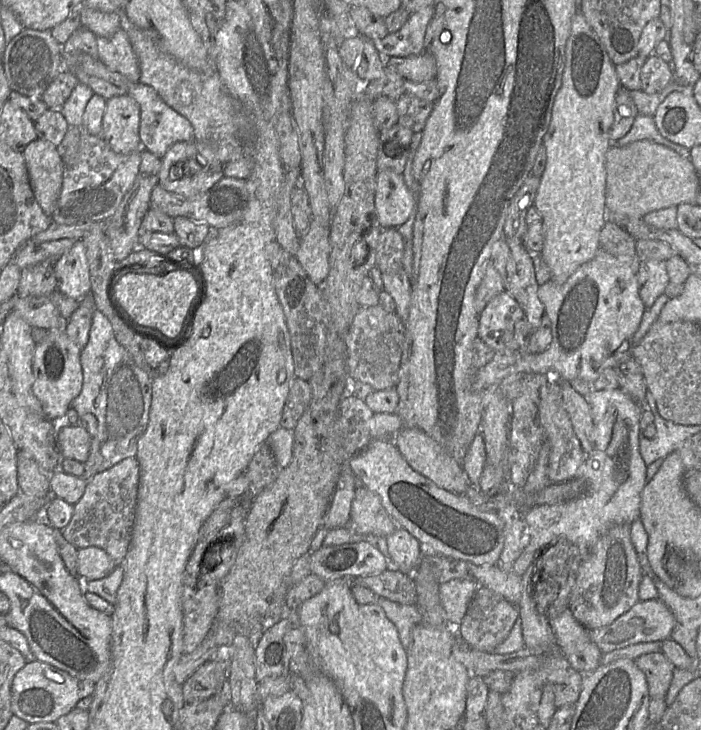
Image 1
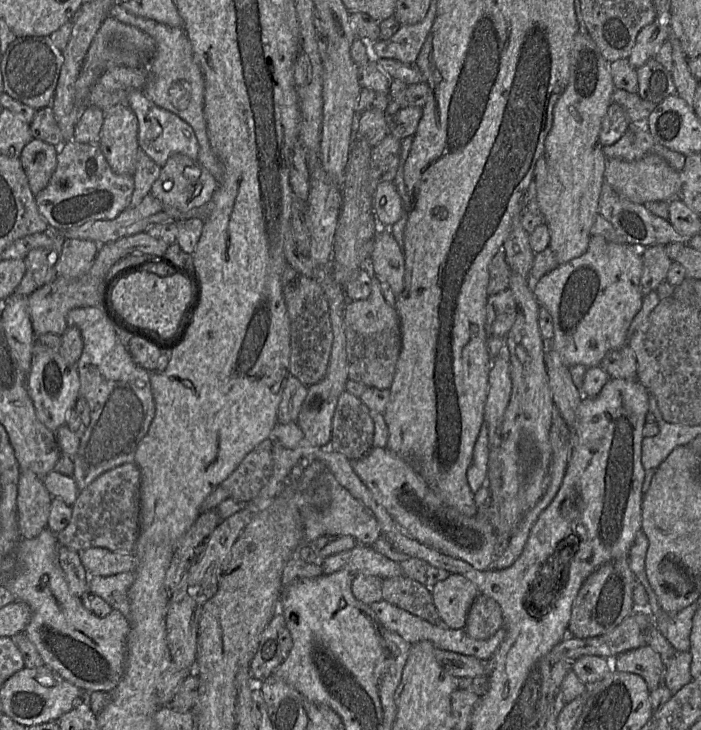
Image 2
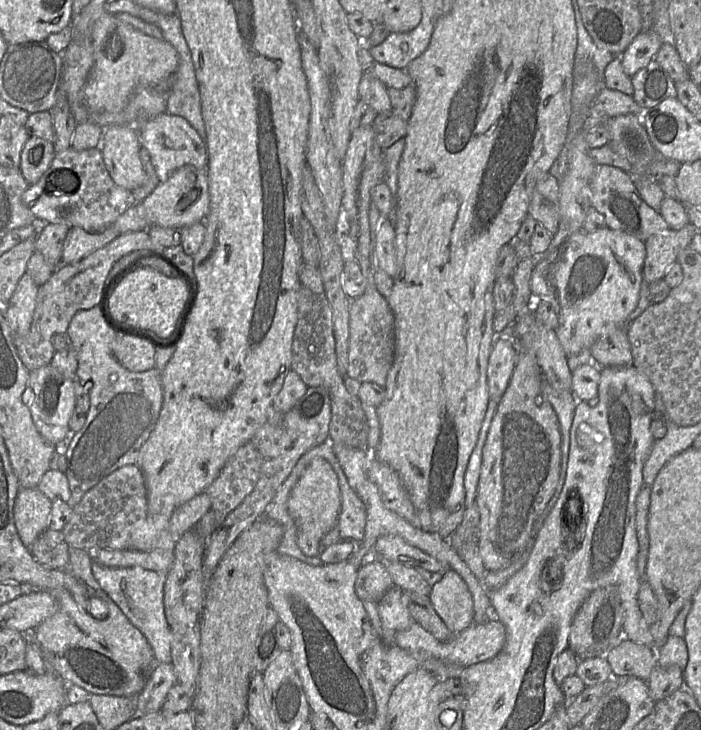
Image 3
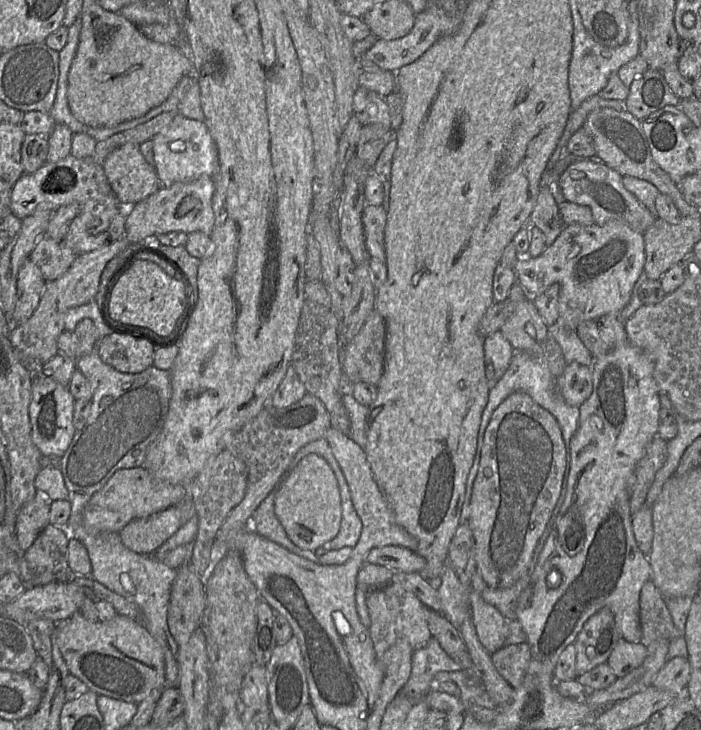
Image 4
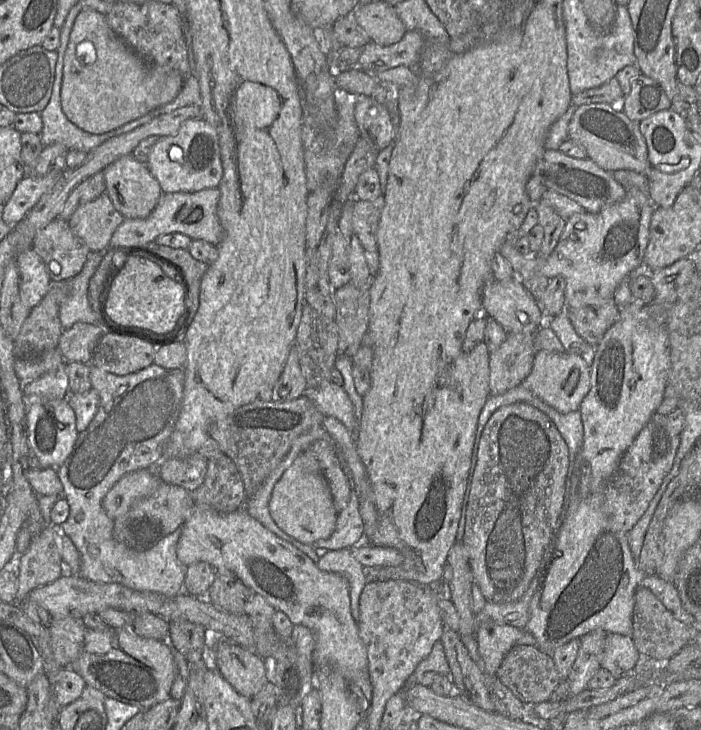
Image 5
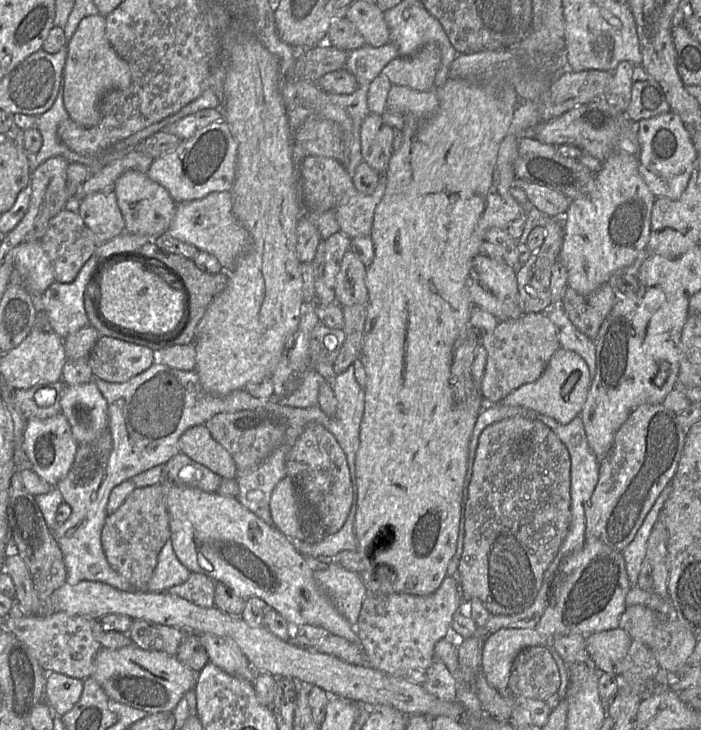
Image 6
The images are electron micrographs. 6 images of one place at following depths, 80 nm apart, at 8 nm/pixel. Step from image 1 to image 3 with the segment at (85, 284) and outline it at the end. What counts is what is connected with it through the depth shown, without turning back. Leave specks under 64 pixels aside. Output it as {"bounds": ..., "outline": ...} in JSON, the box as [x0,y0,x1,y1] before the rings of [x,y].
{"bounds":[62,226,122,264],"outline":[[[111,226],[96,233],[88,233],[80,227],[69,228],[62,247],[62,264],[71,264],[81,260],[119,235],[122,234]]]}

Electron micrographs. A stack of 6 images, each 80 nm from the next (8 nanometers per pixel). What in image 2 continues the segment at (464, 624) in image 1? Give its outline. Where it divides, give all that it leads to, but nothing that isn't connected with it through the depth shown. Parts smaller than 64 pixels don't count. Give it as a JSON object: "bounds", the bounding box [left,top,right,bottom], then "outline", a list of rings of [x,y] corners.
{"bounds":[466,593,504,639],"outline":[[[478,593],[467,615],[466,633],[474,639],[487,639],[504,625],[500,605],[491,597]]]}

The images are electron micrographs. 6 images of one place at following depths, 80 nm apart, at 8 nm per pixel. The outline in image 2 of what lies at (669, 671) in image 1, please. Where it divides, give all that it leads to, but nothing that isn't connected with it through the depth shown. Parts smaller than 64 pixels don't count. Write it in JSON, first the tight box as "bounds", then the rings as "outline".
{"bounds":[612,645,665,692],"outline":[[[645,645],[613,657],[612,668],[641,676],[649,692],[665,684],[665,666],[661,656]]]}

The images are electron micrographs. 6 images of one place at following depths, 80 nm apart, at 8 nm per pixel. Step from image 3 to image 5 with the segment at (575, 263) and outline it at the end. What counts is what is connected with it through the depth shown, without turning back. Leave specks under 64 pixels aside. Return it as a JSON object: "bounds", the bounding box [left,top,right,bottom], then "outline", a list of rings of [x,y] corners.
{"bounds":[500,188,655,309],"outline":[[[637,188],[627,189],[626,193],[625,199],[604,207],[598,213],[584,211],[567,219],[557,246],[546,259],[524,256],[508,241],[501,246],[500,253],[520,281],[536,276],[563,277],[566,282],[565,309],[614,297],[621,282],[643,262],[655,211],[650,195],[646,196]]]}

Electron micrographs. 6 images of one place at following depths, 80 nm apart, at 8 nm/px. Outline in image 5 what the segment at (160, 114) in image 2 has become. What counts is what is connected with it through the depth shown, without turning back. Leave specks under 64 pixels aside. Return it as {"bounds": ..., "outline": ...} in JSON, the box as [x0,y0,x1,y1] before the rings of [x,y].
{"bounds":[146,118,223,193],"outline":[[[202,118],[185,120],[175,135],[159,137],[146,165],[163,193],[191,193],[205,188],[218,188],[223,168],[217,131]]]}

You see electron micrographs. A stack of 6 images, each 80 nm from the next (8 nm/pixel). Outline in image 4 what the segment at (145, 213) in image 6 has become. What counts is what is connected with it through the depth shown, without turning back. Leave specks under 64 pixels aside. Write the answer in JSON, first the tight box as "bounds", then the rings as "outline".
{"bounds":[102,143,161,207],"outline":[[[137,143],[114,149],[102,167],[113,192],[125,207],[137,204],[161,187],[154,167],[146,162]]]}

